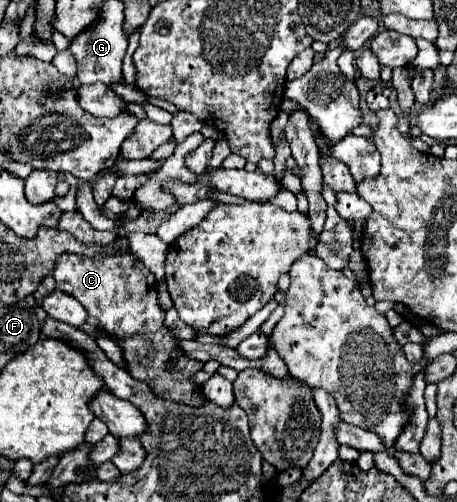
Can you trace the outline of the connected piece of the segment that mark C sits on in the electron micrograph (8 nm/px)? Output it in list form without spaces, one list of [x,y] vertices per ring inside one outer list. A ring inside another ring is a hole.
[[[132,251],[114,255],[102,253],[96,257],[62,253],[58,255],[52,273],[56,279],[56,287],[76,297],[88,311],[88,317],[92,317],[108,335],[120,341],[128,371],[134,379],[146,381],[152,391],[164,399],[194,407],[206,401],[200,387],[190,381],[190,377],[200,371],[204,363],[190,359],[174,349],[178,339],[164,327],[164,311],[158,307],[156,301],[156,279]],[[170,359],[176,361],[176,371],[166,369],[166,363]]]

